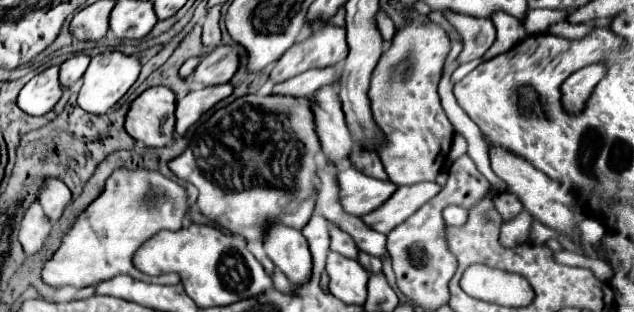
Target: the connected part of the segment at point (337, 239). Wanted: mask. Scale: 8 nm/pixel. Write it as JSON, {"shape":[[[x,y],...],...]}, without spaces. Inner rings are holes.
{"shape":[[[338,227],[330,229],[330,249],[340,253],[340,255],[344,255],[344,257],[350,257],[350,259],[358,257],[356,243],[352,241],[352,237],[348,237],[348,233],[344,233]]]}

